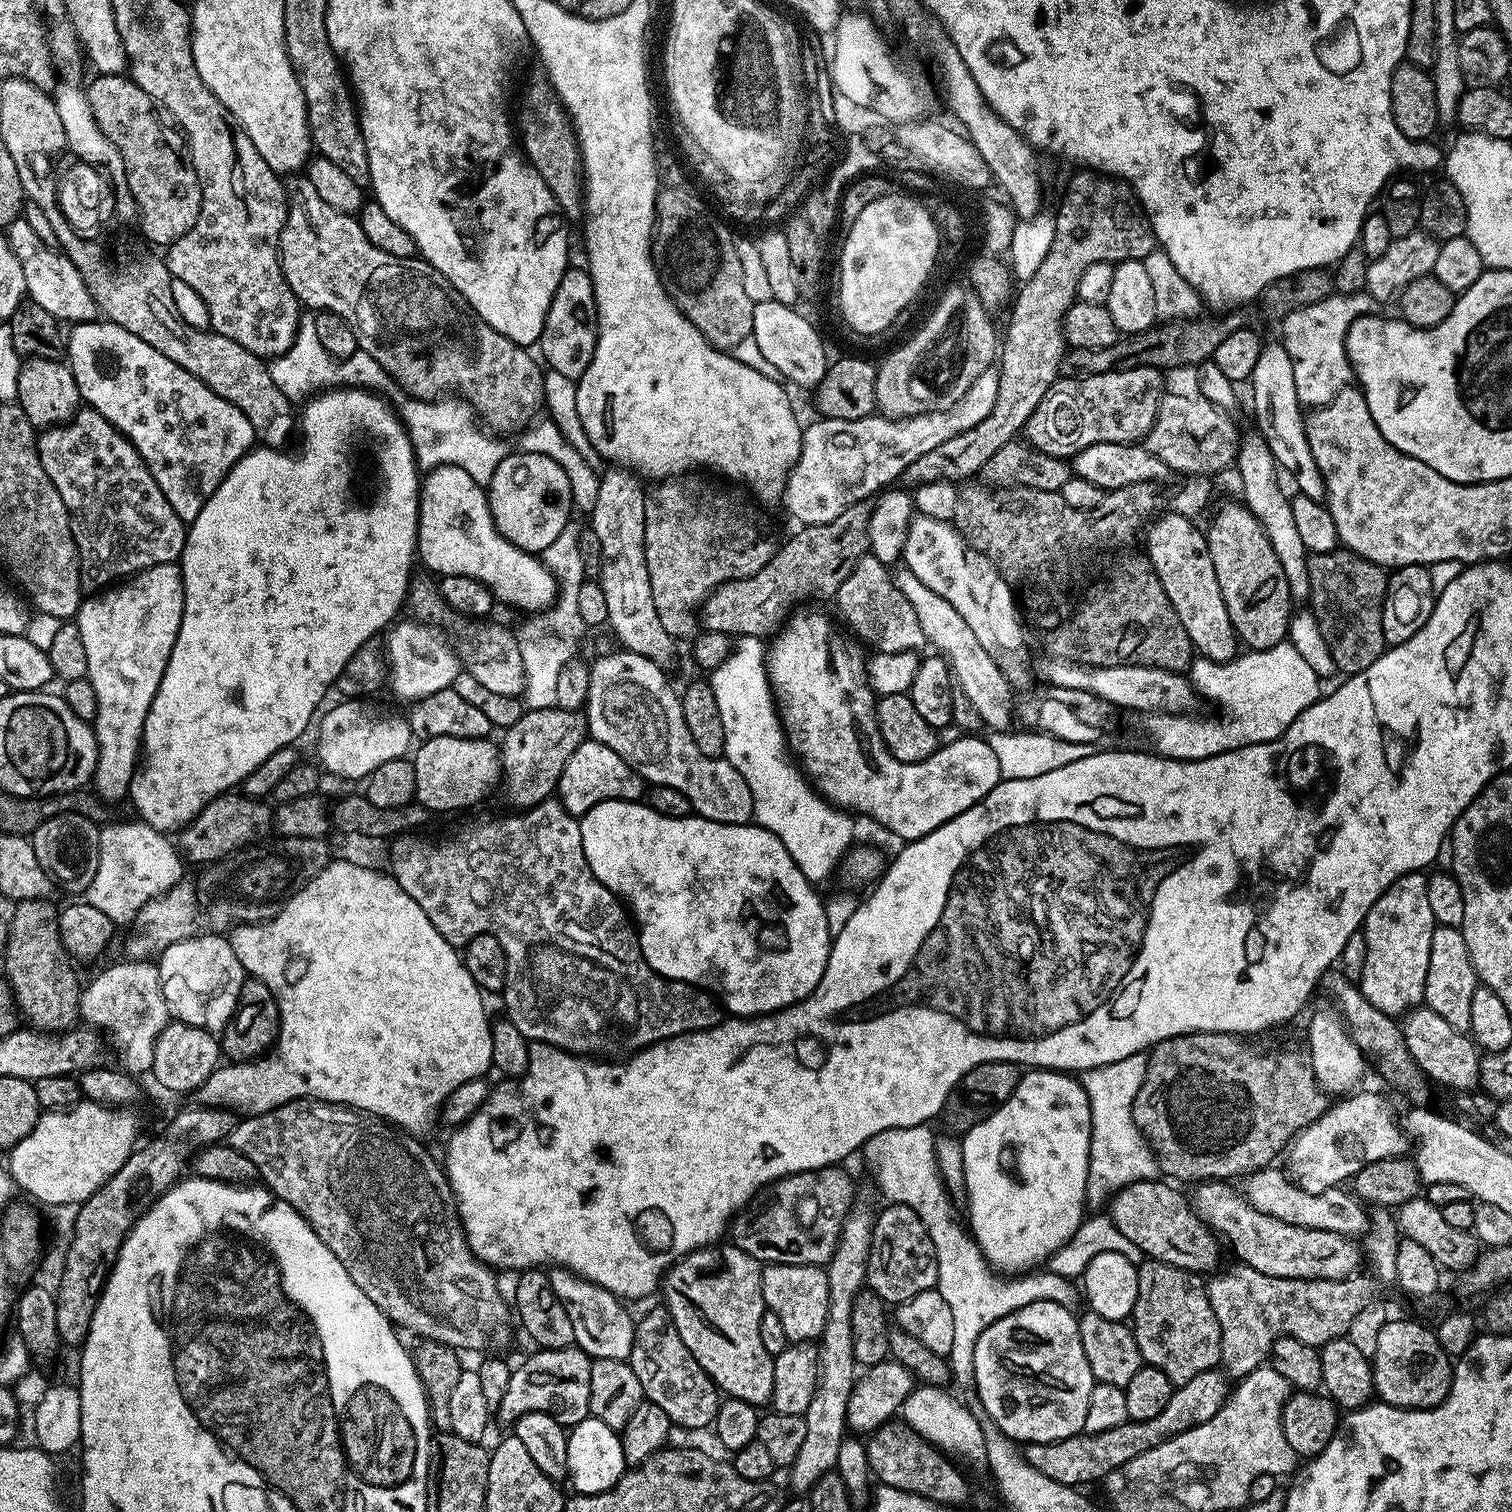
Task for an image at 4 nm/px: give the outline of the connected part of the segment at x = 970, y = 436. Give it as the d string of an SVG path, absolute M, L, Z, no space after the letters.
M1076 170L1068 180L1068 189L1060 200L1060 209L1054 212L1056 229L1054 242L1050 242L1050 254L1046 254L1042 266L1038 266L1038 274L1034 278L1023 281L1015 293L1010 305L1012 317L1008 320L1008 337L1003 337L1002 347L998 352L998 394L994 402L994 410L982 422L978 422L970 430L942 442L942 446L934 446L934 450L922 454L905 470L903 479L909 480L912 486L929 484L946 480L964 482L979 473L1002 450L1002 446L1013 443L1021 435L1024 423L1032 417L1038 402L1050 390L1050 386L1060 376L1060 363L1066 351L1064 341L1064 315L1077 299L1076 287L1086 270L1086 266L1094 266L1094 262L1106 262L1110 265L1120 264L1123 260L1145 260L1157 247L1158 237L1152 233L1152 222L1144 213L1144 205L1140 203L1130 185L1111 175L1091 170Z

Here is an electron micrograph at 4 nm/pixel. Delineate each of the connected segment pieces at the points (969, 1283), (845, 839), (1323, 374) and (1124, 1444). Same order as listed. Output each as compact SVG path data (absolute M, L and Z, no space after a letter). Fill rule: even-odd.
M928 1124L918 1126L906 1126L905 1128L891 1128L882 1130L882 1134L874 1134L864 1144L862 1157L866 1163L872 1167L872 1172L876 1175L876 1184L880 1187L880 1192L885 1196L885 1201L893 1204L905 1204L922 1218L926 1226L926 1234L934 1242L934 1254L938 1258L938 1278L936 1279L935 1291L942 1294L946 1306L950 1306L950 1314L954 1318L954 1343L950 1345L950 1354L947 1356L948 1365L952 1367L953 1381L962 1387L971 1389L974 1378L974 1346L986 1330L998 1318L1006 1318L1006 1314L1014 1314L1014 1310L1022 1310L1022 1306L1030 1306L1030 1302L1058 1302L1058 1306L1079 1309L1082 1304L1082 1292L1076 1288L1071 1279L1066 1276L1059 1276L1047 1270L1033 1270L1027 1274L1017 1275L1015 1278L1001 1278L993 1274L988 1263L984 1260L984 1255L980 1253L980 1247L976 1245L969 1231L963 1223L960 1224L952 1217L952 1200L944 1177L940 1175L940 1164L936 1161L936 1136L931 1132Z
M754 635L739 637L734 651L709 676L722 721L723 757L750 786L752 814L760 812L755 823L774 833L782 846L790 850L790 858L794 858L798 870L813 885L820 886L823 880L831 878L836 867L841 867L846 853L853 847L856 824L852 820L855 819L845 809L829 804L805 778L799 765L790 760L785 727L779 713L774 713L776 704L768 682L765 641ZM772 808L776 808L776 816L772 816Z
M1366 290L1354 293L1337 293L1320 302L1299 308L1282 318L1282 346L1294 366L1296 401L1307 409L1329 404L1354 378L1352 365L1345 352L1345 336L1349 327L1360 316L1375 315L1380 308Z
M1223 1371L1203 1372L1198 1374L1198 1378L1190 1378L1190 1382L1173 1387L1170 1402L1166 1402L1162 1414L1155 1418L1129 1419L1122 1426L1114 1426L1114 1430L1081 1434L1054 1442L1024 1444L1024 1461L1039 1473L1046 1474L1046 1478L1054 1478L1054 1482L1059 1484L1084 1486L1080 1484L1103 1481L1110 1470L1130 1462L1130 1458L1138 1458L1138 1454L1146 1454L1146 1450L1157 1448L1162 1442L1194 1426L1202 1426L1202 1422L1210 1422L1210 1418L1214 1418L1214 1414L1218 1414L1218 1410L1228 1401L1230 1384L1227 1382Z

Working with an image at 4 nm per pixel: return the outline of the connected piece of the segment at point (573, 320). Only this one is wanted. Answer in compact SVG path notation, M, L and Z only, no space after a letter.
M569 267L562 274L562 282L558 282L558 290L554 290L554 298L550 302L550 310L546 314L546 322L542 326L542 334L538 341L539 355L544 355L543 363L558 374L566 374L566 378L577 381L590 366L590 358L594 358L594 346L598 338L598 314L594 286L590 274L583 268Z

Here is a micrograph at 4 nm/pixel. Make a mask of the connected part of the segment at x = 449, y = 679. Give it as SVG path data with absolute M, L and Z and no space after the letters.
M404 619L393 623L387 633L386 684L389 689L392 687L398 699L415 702L430 694L438 694L438 690L450 688L462 671L462 660L458 652L448 645L447 638L440 633L437 625Z

